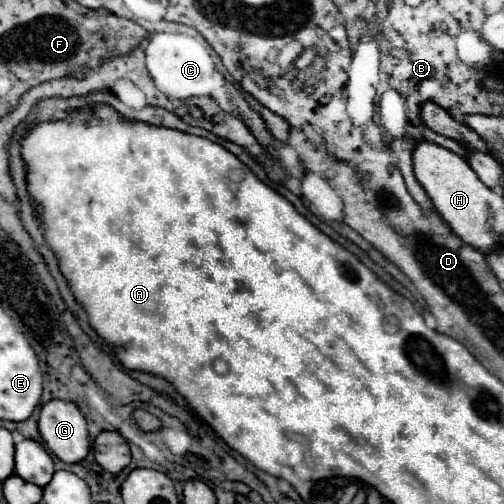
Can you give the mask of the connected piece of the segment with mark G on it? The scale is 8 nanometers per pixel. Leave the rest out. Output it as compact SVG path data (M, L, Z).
M47 401L39 413L39 433L45 445L65 463L77 463L89 453L85 417L71 401Z

